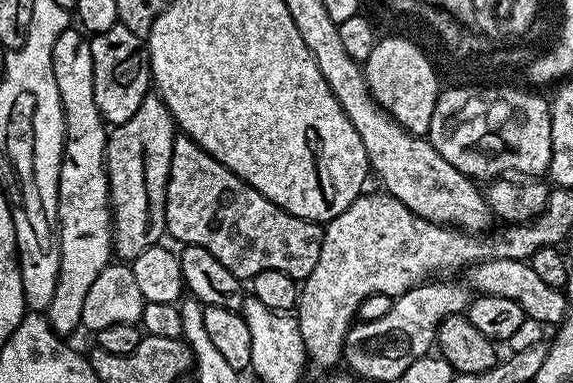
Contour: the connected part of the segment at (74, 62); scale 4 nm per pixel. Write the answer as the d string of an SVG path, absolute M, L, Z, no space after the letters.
M80 30L56 32L52 40L53 72L55 85L59 85L59 101L65 118L65 148L61 154L59 169L59 189L57 190L57 222L59 224L59 242L61 244L61 272L55 285L55 297L51 297L51 305L47 312L49 326L57 329L60 323L67 330L78 330L83 317L83 300L99 273L110 262L113 245L111 230L111 212L109 210L109 178L105 172L105 141L107 124L101 118L99 109L95 109L93 89L93 62L89 39Z

